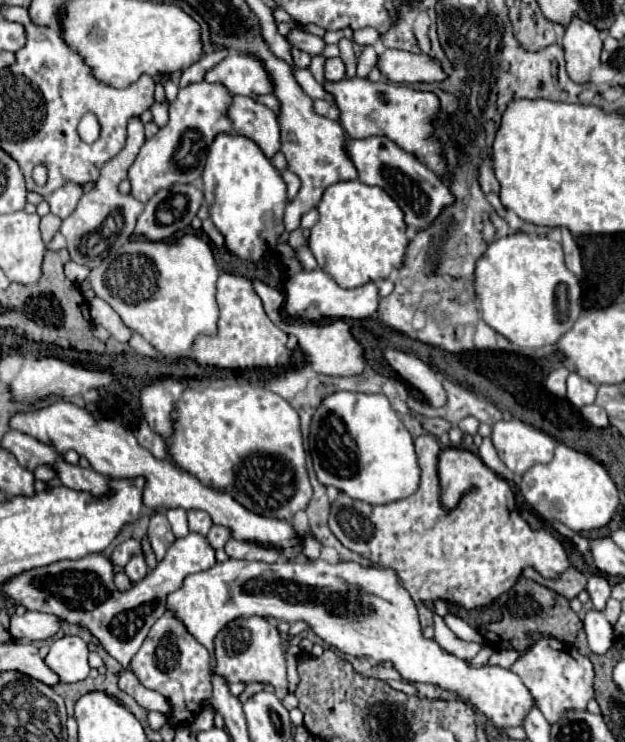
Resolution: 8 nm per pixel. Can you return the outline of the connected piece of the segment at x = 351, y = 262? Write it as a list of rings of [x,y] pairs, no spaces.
[[[347,180],[337,182],[329,186],[317,206],[319,210],[319,222],[311,228],[309,248],[323,272],[333,276],[341,288],[357,288],[367,282],[377,282],[389,278],[393,268],[401,268],[405,264],[405,252],[407,252],[407,236],[405,236],[405,220],[401,208],[397,208],[397,202],[377,186],[361,184],[359,180]]]

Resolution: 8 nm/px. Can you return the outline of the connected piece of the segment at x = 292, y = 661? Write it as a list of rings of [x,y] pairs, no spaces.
[[[285,654],[287,659],[287,679],[289,682],[289,692],[293,693],[299,682],[299,676],[296,669],[296,656]]]

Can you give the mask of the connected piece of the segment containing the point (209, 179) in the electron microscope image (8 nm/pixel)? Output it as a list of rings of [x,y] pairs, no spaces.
[[[219,134],[207,154],[203,182],[209,218],[223,234],[231,254],[241,260],[259,262],[269,248],[275,248],[281,234],[285,234],[283,214],[287,204],[287,184],[253,140],[237,134]]]

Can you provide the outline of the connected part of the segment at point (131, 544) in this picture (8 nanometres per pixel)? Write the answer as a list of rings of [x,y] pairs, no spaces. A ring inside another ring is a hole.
[[[125,540],[125,542],[121,542],[121,544],[113,550],[111,562],[123,568],[123,566],[129,562],[129,558],[135,556],[135,554],[141,554],[141,544],[139,544],[137,540]]]

